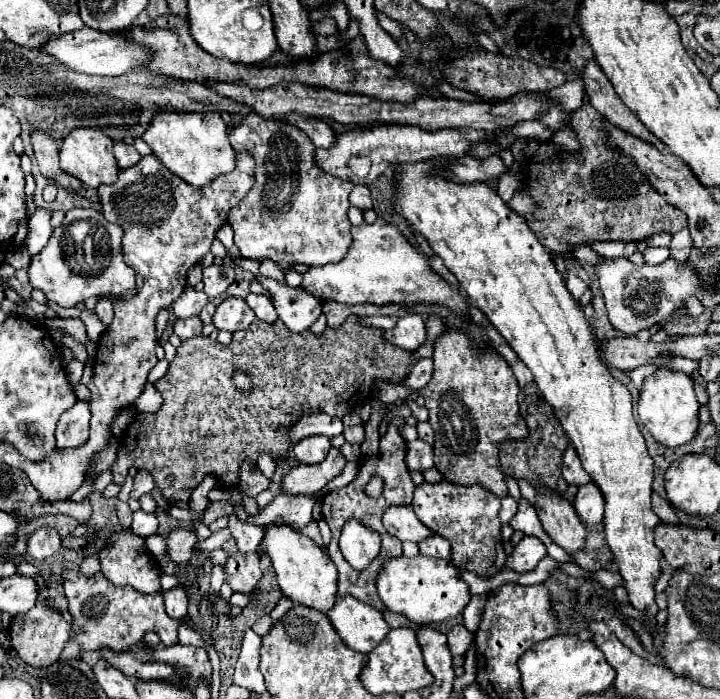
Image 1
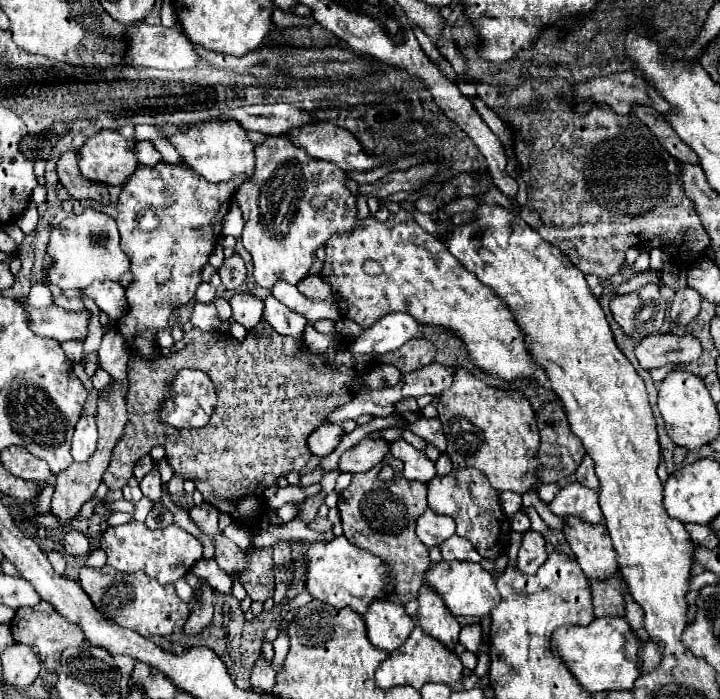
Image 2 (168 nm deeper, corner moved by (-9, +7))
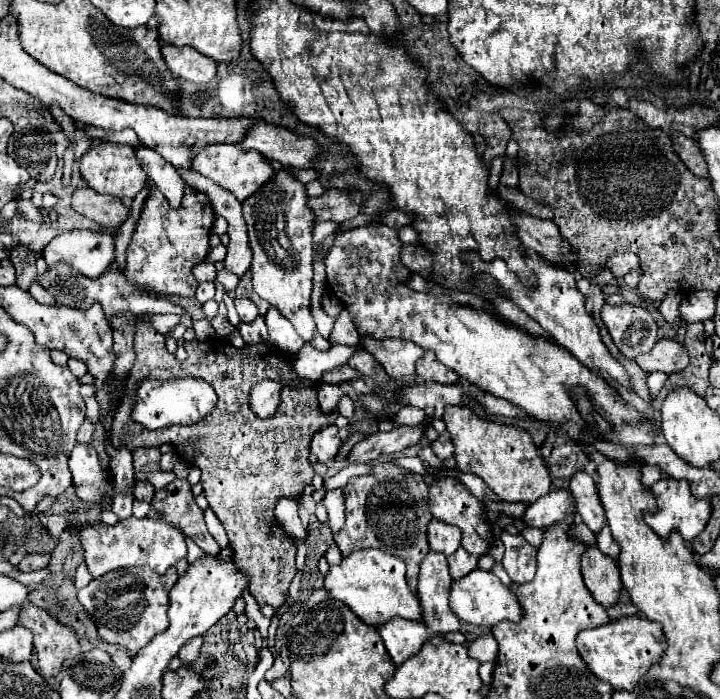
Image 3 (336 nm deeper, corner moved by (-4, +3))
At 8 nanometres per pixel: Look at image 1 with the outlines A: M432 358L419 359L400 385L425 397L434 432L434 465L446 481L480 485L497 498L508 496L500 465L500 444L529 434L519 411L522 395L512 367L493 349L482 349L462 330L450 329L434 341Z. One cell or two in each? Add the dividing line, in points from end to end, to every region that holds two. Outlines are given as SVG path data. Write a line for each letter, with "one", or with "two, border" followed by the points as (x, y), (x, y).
A: two, border (432, 358), (433, 369), (431, 377), (419, 391)

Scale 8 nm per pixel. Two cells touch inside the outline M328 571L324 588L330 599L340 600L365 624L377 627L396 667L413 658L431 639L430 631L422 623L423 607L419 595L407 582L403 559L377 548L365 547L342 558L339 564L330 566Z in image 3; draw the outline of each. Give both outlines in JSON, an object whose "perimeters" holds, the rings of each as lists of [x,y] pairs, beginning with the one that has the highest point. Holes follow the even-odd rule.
{"perimeters":[[[[365,547],[349,554],[337,565],[330,566],[324,578],[324,588],[330,599],[340,600],[368,626],[382,626],[392,618],[422,621],[423,607],[416,589],[410,588],[406,579],[403,559],[377,548]]],[[[392,618],[391,621],[378,626],[377,631],[396,667],[413,658],[420,652],[425,642],[431,639],[430,631],[422,621],[410,621],[405,618]]]]}

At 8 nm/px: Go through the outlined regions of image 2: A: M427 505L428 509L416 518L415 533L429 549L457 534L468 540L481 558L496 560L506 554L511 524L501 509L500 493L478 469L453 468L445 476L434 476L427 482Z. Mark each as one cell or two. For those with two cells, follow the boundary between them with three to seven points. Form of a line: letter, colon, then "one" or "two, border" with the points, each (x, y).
A: two, border (428, 509), (447, 515), (454, 522), (455, 533)

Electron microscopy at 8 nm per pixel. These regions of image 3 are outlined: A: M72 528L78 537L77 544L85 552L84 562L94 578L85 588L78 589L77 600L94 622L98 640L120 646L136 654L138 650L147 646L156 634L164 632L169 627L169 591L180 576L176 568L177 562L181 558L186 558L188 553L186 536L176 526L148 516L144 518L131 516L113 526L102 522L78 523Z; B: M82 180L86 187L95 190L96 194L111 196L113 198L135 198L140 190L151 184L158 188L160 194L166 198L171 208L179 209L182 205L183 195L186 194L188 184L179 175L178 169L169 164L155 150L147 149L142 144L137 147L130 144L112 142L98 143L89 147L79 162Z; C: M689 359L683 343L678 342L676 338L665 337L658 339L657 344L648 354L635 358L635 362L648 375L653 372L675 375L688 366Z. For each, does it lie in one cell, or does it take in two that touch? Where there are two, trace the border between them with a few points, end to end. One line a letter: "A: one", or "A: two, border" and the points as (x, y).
A: two, border (175, 566), (172, 565), (163, 573), (158, 573), (145, 564), (120, 567), (94, 579)
B: two, border (136, 147), (135, 157), (150, 181)
C: one

